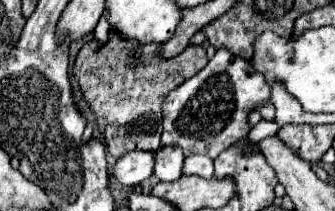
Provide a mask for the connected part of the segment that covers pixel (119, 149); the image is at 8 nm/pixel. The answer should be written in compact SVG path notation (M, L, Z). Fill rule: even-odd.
M111 32L109 40L105 46L99 46L95 40L87 42L81 52L75 58L73 74L79 82L79 90L93 110L95 116L101 116L107 120L107 130L105 130L105 148L113 158L121 158L125 152L131 150L159 150L161 148L161 102L165 96L183 84L187 78L195 76L205 64L207 64L207 54L203 46L187 46L179 56L171 60L163 60L159 54L159 44L139 44L135 40L125 40L119 34Z

